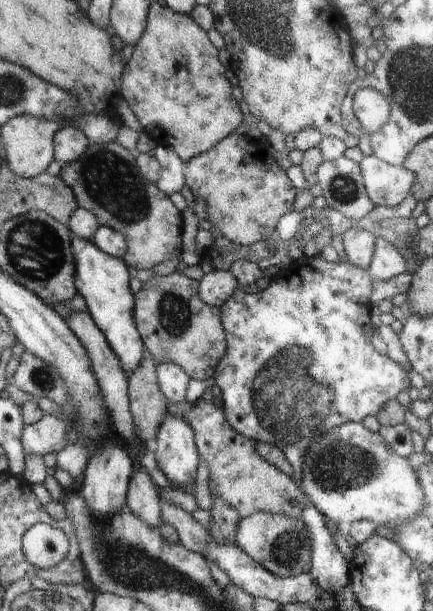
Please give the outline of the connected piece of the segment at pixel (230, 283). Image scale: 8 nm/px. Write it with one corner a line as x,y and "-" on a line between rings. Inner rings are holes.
214,269
199,281
200,299
209,306
221,308
237,290
237,279
229,272

